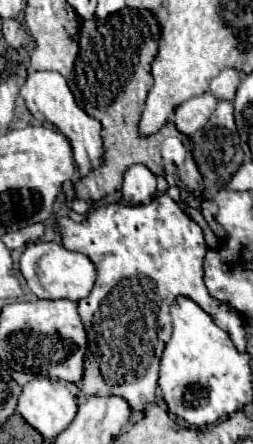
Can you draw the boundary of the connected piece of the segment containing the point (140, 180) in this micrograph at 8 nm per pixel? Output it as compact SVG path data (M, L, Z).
M134 164L124 172L122 186L124 202L128 204L146 204L156 196L156 176L144 166Z

